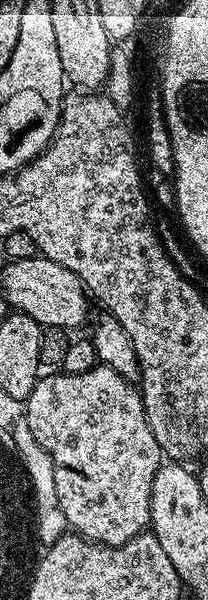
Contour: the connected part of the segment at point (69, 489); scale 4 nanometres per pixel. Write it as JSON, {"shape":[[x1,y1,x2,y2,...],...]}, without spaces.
{"shape":[[101,364,81,375,66,375,62,380,41,379,36,383,25,402,27,426,55,464,57,499,68,526,98,545,120,545,148,528,153,479,164,464,164,455,157,439,153,439,153,431,149,431,140,390,132,382]]}

